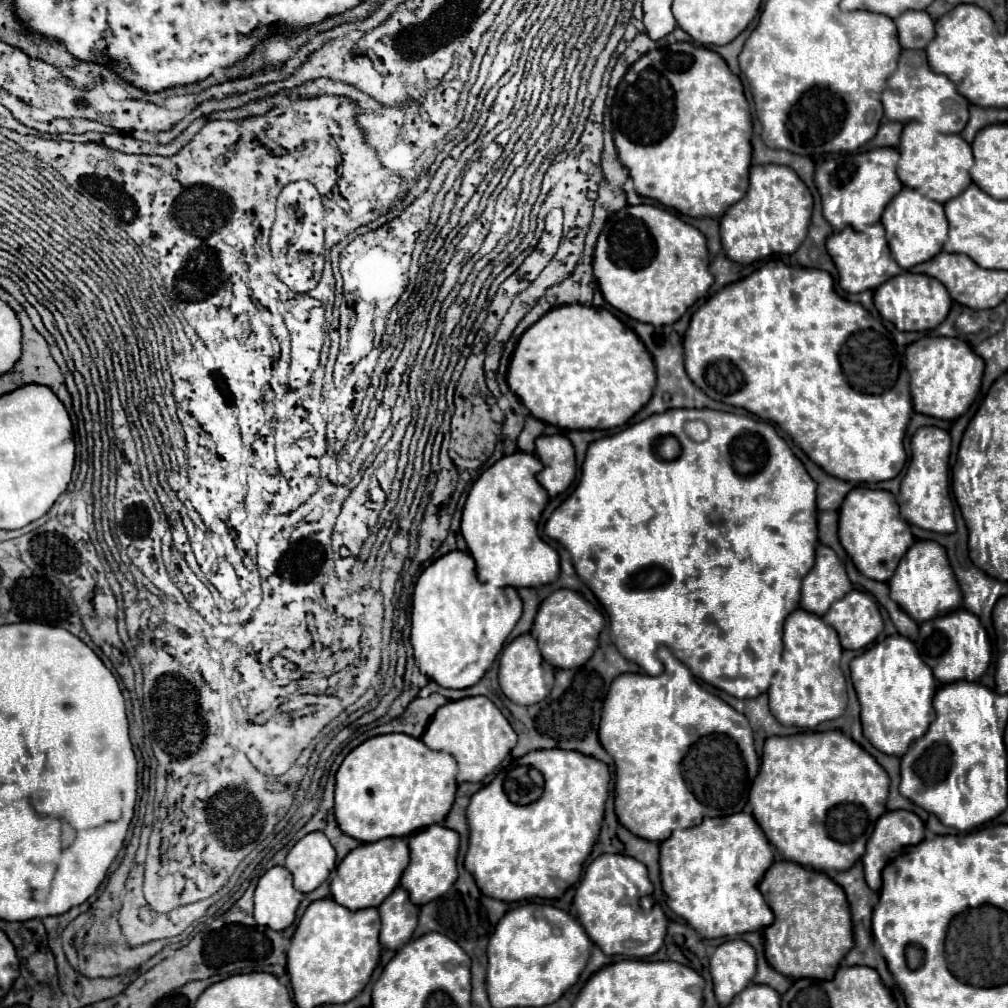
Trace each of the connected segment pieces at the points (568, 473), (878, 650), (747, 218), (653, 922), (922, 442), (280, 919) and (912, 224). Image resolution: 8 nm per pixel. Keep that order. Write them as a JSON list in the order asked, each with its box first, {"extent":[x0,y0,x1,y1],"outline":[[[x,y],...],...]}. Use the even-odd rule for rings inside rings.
[{"extent":[536,434,576,496],"outline":[[[564,434],[540,436],[540,440],[536,440],[536,456],[544,464],[536,480],[548,494],[556,496],[568,490],[576,478],[576,458],[570,440]]]},{"extent":[850,634,938,756],"outline":[[[900,634],[886,636],[882,642],[876,642],[864,654],[856,656],[850,662],[850,670],[862,708],[860,718],[864,736],[876,750],[902,756],[910,742],[920,738],[936,718],[932,698],[938,684],[932,670],[920,660],[916,646]]]},{"extent":[720,164,812,264],"outline":[[[758,164],[750,168],[746,196],[732,204],[720,218],[720,238],[724,254],[740,264],[750,264],[770,254],[792,254],[806,238],[812,216],[812,194],[808,186],[788,166]]]},{"extent":[574,854,668,958],"outline":[[[602,854],[588,864],[584,878],[574,894],[576,916],[604,954],[622,954],[626,958],[652,956],[664,942],[668,922],[658,906],[654,906],[648,914],[638,908],[638,900],[652,892],[654,888],[642,862],[624,854]]]},{"extent":[898,426,956,534],"outline":[[[936,426],[918,428],[910,442],[912,458],[908,464],[908,472],[902,478],[898,506],[904,520],[916,524],[924,530],[952,534],[956,530],[954,524],[954,506],[948,488],[948,458],[950,458],[950,434]]]},{"extent":[254,866,304,930],"outline":[[[284,866],[270,868],[254,892],[254,920],[272,930],[288,928],[304,894],[292,886],[292,874]]]},{"extent":[882,186,948,270],"outline":[[[904,186],[884,210],[882,226],[886,228],[886,240],[890,252],[904,270],[910,270],[912,266],[934,258],[942,250],[942,244],[948,238],[948,220],[944,214],[944,204],[928,200],[928,196],[908,186]]]}]

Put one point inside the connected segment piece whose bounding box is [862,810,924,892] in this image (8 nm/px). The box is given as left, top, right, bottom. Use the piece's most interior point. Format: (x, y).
(894, 830)

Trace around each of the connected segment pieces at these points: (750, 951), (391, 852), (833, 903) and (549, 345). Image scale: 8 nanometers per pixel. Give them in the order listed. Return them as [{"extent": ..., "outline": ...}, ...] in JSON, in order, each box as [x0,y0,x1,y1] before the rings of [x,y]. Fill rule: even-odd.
[{"extent":[710,938,756,1006],"outline":[[[740,938],[720,944],[710,958],[710,974],[714,980],[716,1000],[720,1006],[730,1004],[756,974],[754,948]]]},{"extent":[330,838,409,910],"outline":[[[384,838],[378,842],[364,842],[360,844],[360,848],[354,848],[338,864],[336,870],[338,876],[330,881],[331,896],[348,910],[360,910],[370,906],[378,908],[382,900],[398,886],[400,876],[409,862],[409,846],[404,838]]]},{"extent":[760,860,854,980],"outline":[[[778,860],[764,874],[760,890],[774,912],[774,922],[764,930],[768,964],[784,976],[830,980],[854,944],[850,908],[840,884],[824,872]]]},{"extent":[508,304,656,430],"outline":[[[564,304],[546,312],[518,340],[508,368],[508,386],[542,422],[564,430],[610,430],[624,426],[652,396],[656,368],[642,340],[612,312],[588,304]]]}]

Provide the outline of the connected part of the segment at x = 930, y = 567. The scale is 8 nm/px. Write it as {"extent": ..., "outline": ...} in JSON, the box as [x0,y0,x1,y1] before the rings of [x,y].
{"extent":[888,540,962,622],"outline":[[[916,540],[904,554],[904,560],[900,560],[900,568],[896,568],[888,586],[892,600],[896,600],[896,604],[900,604],[900,608],[904,608],[904,612],[908,612],[916,622],[958,610],[962,604],[962,592],[948,562],[946,548],[934,540]]]}

